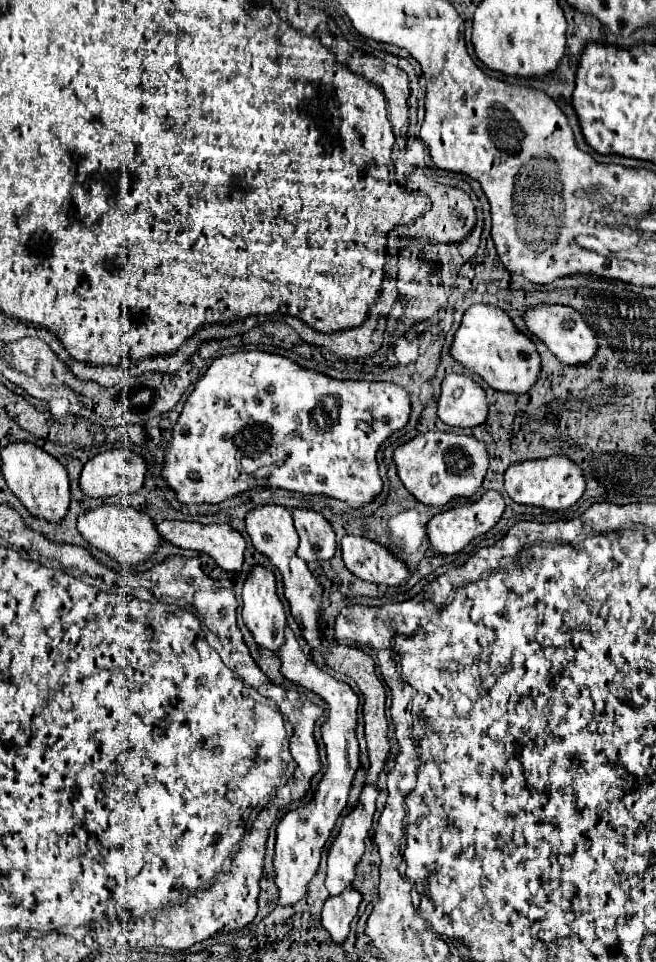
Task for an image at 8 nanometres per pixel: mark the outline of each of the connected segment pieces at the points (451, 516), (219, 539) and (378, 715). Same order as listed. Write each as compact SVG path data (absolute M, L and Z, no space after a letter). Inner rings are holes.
M485 492L481 496L479 502L473 502L473 504L467 504L467 506L461 506L461 508L451 508L447 512L441 512L441 514L435 514L429 522L429 542L431 542L431 552L435 554L455 554L459 552L463 546L467 546L473 538L489 532L501 518L505 510L505 502L503 502L503 496L499 492Z
M161 522L157 526L159 534L163 536L165 542L171 542L179 548L189 548L189 550L197 550L197 552L205 552L209 554L215 564L225 570L225 572L241 572L243 560L245 560L245 538L233 530L229 524L213 524L213 526L203 526L197 522Z
M323 642L323 644L327 646L327 654L325 654L327 666L333 668L335 672L341 672L341 674L353 678L359 684L361 692L363 692L363 698L365 698L365 704L363 704L365 738L367 738L367 750L369 750L369 760L371 760L371 768L369 768L365 778L369 782L377 782L391 744L389 744L389 738L387 738L387 726L389 724L387 724L387 718L385 718L385 688L383 688L381 680L375 674L375 662L373 662L373 658L369 654L365 654L359 648L353 648L353 646L329 646L327 642Z

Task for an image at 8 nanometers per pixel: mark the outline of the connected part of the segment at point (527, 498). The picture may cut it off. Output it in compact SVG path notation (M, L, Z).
M565 456L515 462L505 472L505 492L517 504L531 504L549 510L565 510L575 504L585 490L585 476L577 462Z

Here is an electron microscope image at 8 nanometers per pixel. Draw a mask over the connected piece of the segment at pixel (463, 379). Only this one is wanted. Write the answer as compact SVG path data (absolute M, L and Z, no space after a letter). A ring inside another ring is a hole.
M449 374L441 384L437 414L449 426L479 426L487 420L485 390L471 376Z

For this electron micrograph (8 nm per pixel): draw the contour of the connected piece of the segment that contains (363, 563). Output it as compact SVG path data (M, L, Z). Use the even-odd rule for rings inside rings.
M343 536L341 556L351 574L365 582L401 586L409 572L405 564L395 558L387 548L361 536Z

